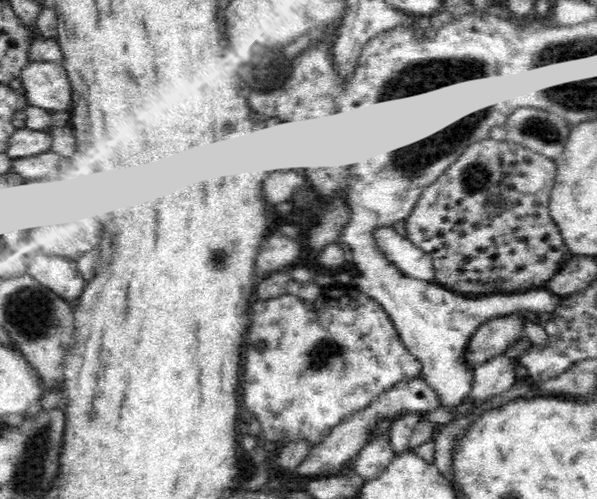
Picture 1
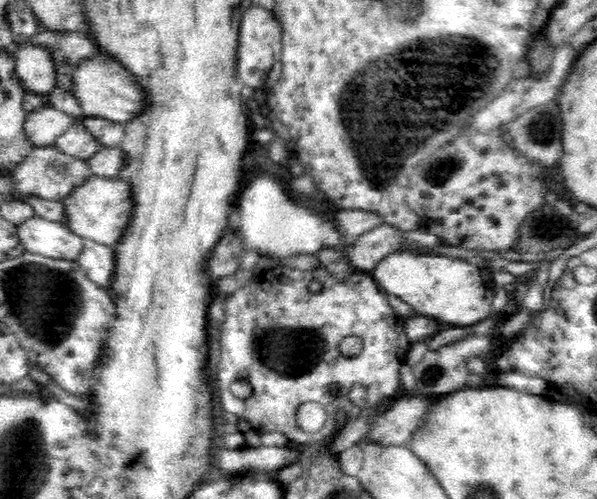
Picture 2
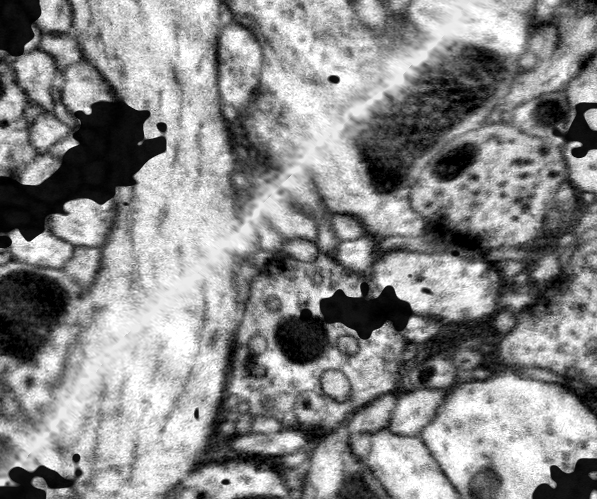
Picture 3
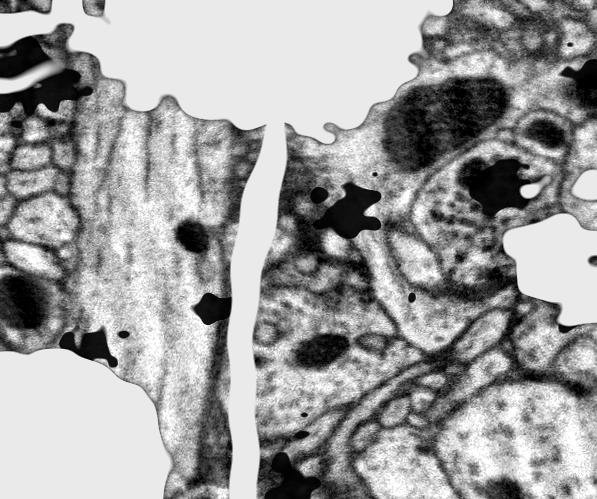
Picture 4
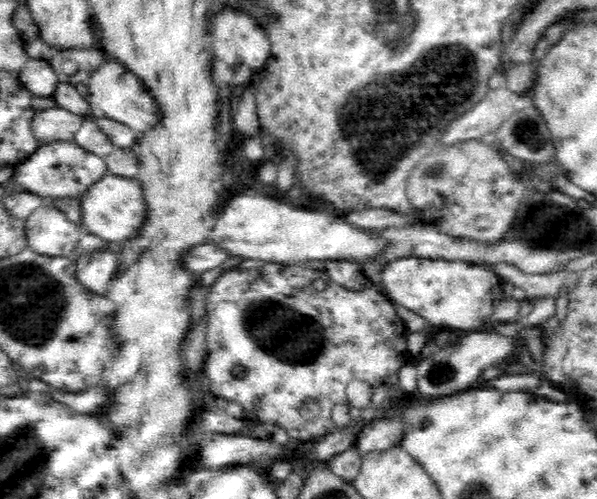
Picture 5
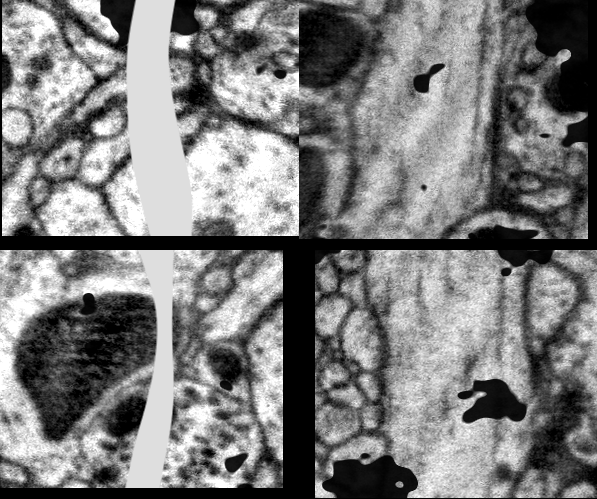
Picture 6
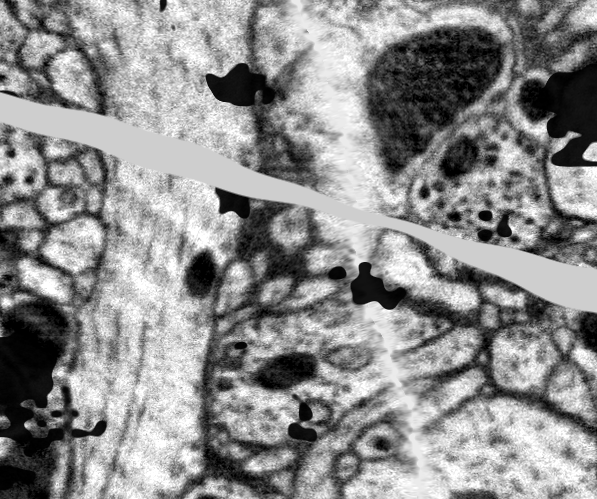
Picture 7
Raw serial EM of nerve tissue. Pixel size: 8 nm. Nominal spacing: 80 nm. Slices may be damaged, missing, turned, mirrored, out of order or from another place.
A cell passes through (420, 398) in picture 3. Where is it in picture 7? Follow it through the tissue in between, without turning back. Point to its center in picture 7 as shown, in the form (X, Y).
(461, 386)

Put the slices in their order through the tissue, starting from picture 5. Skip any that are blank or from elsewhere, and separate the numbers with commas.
5, 2, 3, 6, 7, 4, 1

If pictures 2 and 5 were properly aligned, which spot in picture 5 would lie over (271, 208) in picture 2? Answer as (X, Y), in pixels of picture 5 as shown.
(264, 222)

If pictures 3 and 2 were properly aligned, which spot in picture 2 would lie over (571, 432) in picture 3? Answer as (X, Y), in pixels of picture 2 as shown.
(579, 451)

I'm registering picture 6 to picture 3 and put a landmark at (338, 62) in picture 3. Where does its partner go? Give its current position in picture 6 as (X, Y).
(17, 289)

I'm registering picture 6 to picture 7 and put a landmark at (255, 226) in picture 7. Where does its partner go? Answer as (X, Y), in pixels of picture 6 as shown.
(549, 444)

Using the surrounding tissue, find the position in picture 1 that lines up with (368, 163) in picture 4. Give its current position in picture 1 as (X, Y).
(369, 181)

